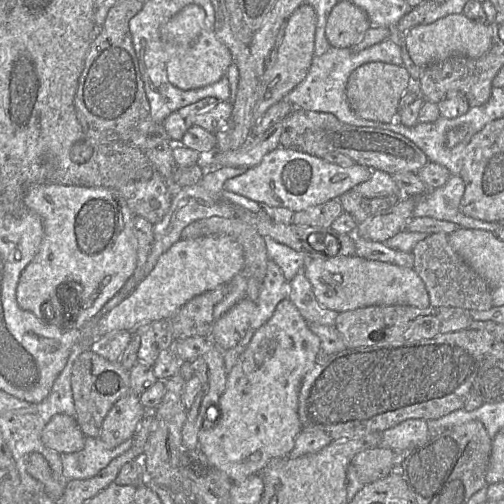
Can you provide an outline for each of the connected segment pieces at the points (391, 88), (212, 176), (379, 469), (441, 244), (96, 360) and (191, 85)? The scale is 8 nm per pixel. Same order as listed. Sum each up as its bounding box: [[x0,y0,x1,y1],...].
[[346,62,411,123],[144,167,259,277],[351,446,396,485],[411,233,493,310],[71,350,131,438],[161,4,231,90]]

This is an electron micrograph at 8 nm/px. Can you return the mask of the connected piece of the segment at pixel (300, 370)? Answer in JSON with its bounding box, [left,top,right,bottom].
[198,298,322,482]

